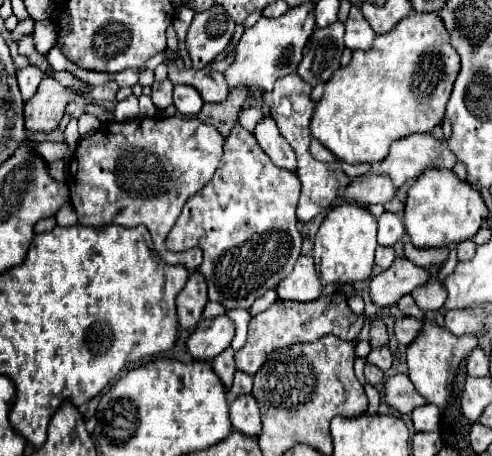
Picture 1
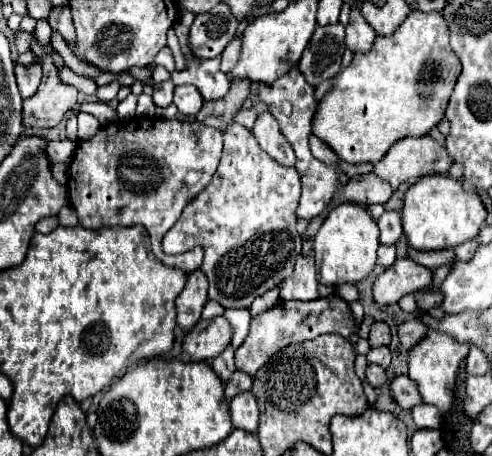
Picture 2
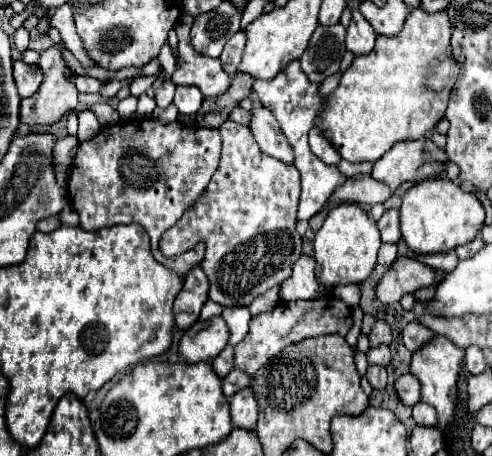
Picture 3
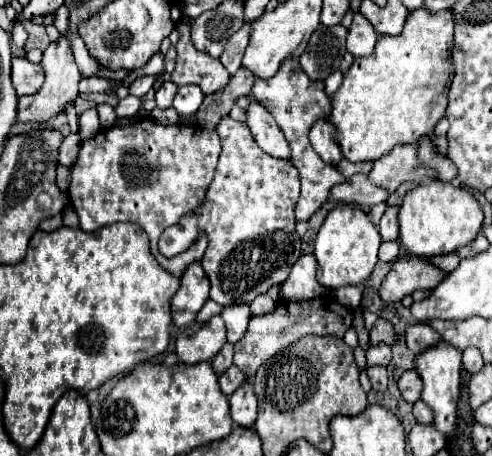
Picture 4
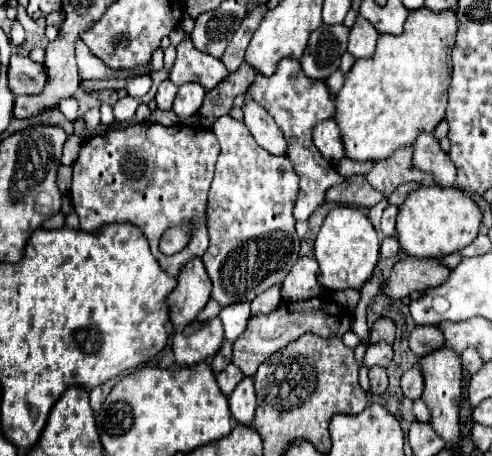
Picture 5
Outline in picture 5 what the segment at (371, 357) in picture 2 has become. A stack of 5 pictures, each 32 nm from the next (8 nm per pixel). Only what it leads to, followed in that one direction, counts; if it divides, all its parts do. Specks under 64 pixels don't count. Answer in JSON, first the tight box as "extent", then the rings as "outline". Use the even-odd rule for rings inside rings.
{"extent":[364,342,394,368],"outline":[[[388,342],[370,344],[366,348],[366,354],[364,354],[364,366],[368,366],[368,368],[372,368],[372,366],[386,368],[392,362],[392,356],[394,356],[394,350]]]}

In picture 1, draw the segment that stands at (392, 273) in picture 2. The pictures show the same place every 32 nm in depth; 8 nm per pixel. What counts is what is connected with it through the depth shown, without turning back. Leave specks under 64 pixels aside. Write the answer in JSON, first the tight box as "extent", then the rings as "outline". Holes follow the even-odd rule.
{"extent":[370,258,428,306],"outline":[[[396,258],[388,270],[372,278],[370,296],[376,306],[392,306],[414,288],[426,286],[428,280],[428,270],[416,266],[408,258]]]}

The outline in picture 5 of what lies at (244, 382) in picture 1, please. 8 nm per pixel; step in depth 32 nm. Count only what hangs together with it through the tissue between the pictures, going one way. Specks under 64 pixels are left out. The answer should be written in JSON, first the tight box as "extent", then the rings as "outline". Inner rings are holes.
{"extent":[216,364,244,396],"outline":[[[228,364],[222,372],[218,372],[218,374],[216,374],[218,386],[220,386],[220,390],[222,390],[226,396],[234,390],[234,386],[236,386],[242,378],[244,378],[244,374],[242,374],[234,364]]]}

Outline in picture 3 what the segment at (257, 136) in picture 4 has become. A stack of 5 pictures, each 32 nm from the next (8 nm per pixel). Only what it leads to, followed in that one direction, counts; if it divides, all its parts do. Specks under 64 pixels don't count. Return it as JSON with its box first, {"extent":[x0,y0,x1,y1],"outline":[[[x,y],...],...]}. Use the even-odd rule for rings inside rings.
{"extent":[250,106,292,164],"outline":[[[264,106],[252,108],[250,130],[252,130],[258,146],[268,156],[274,156],[286,164],[292,164],[292,148],[290,148],[286,136],[282,134],[276,118],[268,112],[268,108],[264,108]]]}

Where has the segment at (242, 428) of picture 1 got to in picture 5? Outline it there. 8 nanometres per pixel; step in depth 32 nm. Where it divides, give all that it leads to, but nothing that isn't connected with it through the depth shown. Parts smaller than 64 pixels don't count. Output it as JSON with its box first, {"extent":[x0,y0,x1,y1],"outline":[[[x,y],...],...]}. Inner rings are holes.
{"extent":[228,376,256,424],"outline":[[[244,376],[234,392],[228,396],[230,400],[230,412],[236,422],[240,424],[252,424],[254,408],[256,408],[256,394],[254,394],[254,382],[250,376]]]}

